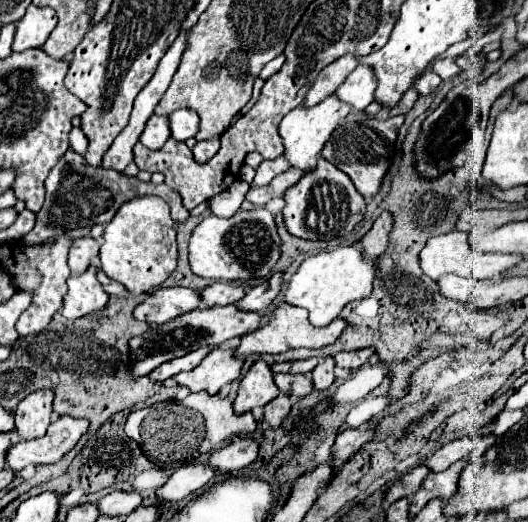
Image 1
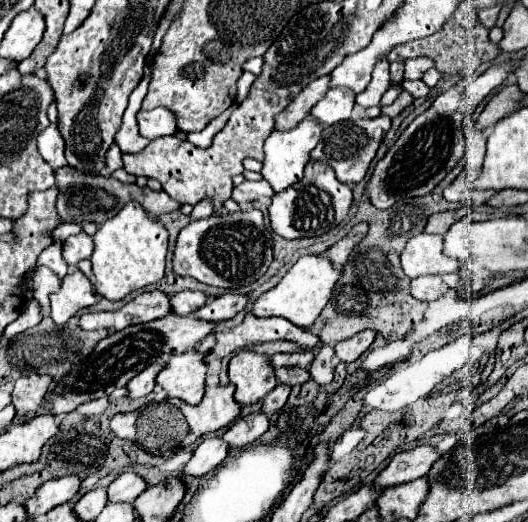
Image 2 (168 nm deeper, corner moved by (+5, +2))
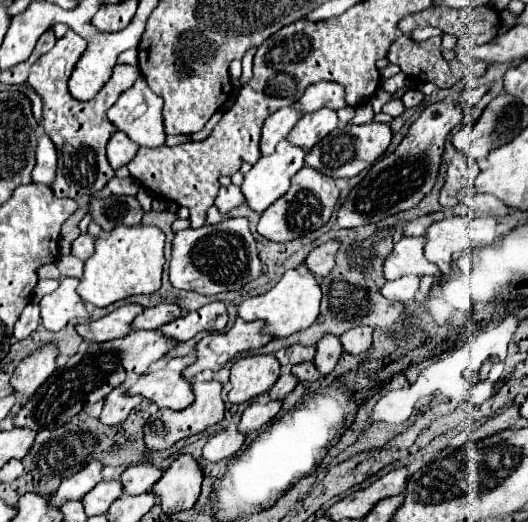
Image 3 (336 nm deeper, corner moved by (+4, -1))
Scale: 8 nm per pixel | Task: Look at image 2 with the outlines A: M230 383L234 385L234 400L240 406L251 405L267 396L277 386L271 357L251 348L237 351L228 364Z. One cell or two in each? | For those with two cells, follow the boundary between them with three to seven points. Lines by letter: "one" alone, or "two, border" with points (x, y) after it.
A: one

